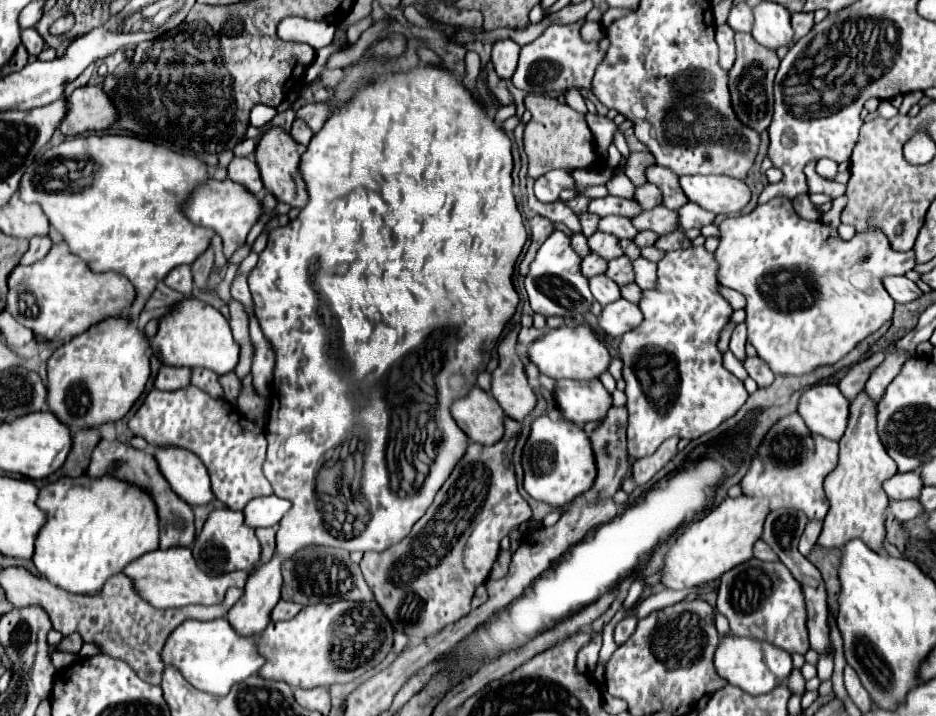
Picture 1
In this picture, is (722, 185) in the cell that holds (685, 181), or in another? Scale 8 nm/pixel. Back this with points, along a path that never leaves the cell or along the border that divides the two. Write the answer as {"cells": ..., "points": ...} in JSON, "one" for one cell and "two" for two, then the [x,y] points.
{"cells":"one","points":[[691,189]]}

